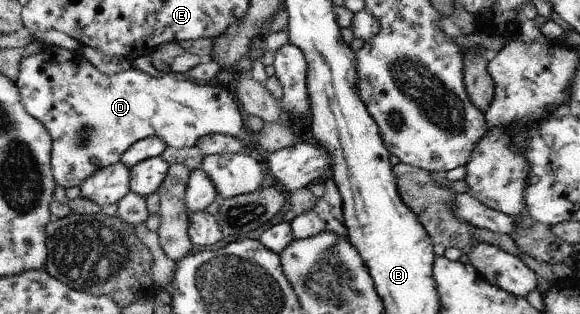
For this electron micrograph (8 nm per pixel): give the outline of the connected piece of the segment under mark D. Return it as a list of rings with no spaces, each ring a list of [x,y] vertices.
[[[50,45],[20,61],[16,81],[25,109],[42,125],[46,125],[46,129],[50,129],[50,137],[54,137],[53,176],[57,185],[63,188],[80,186],[101,168],[120,162],[130,147],[147,137],[160,137],[169,147],[188,148],[209,135],[232,135],[253,154],[262,156],[254,134],[247,127],[242,129],[242,113],[234,97],[222,87],[194,83],[192,79],[184,79],[184,76],[171,71],[162,77],[152,77],[134,68],[116,75],[106,75],[84,57],[81,50],[74,52]]]

